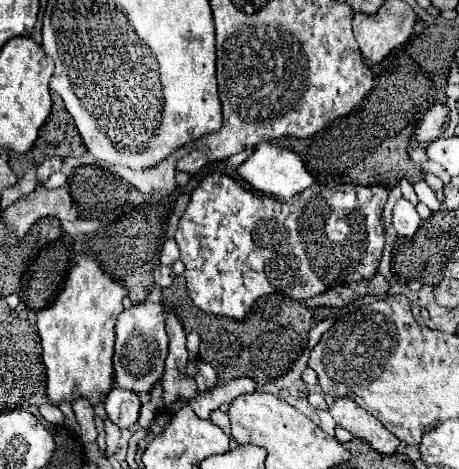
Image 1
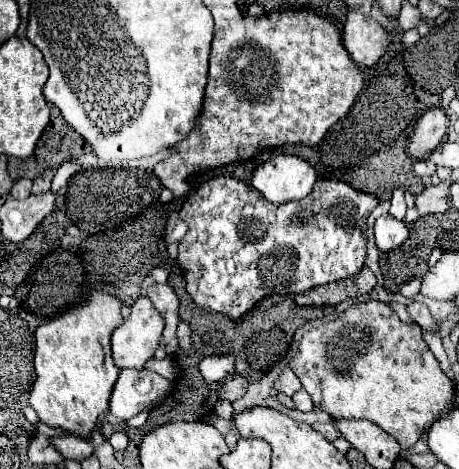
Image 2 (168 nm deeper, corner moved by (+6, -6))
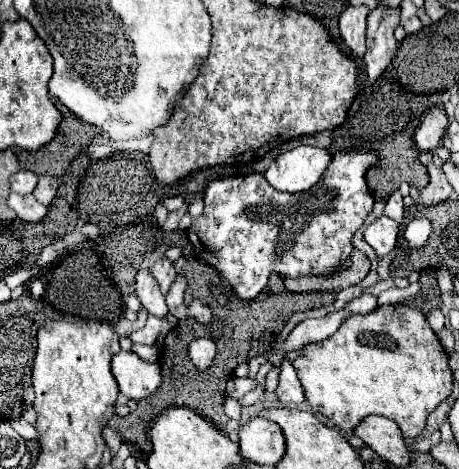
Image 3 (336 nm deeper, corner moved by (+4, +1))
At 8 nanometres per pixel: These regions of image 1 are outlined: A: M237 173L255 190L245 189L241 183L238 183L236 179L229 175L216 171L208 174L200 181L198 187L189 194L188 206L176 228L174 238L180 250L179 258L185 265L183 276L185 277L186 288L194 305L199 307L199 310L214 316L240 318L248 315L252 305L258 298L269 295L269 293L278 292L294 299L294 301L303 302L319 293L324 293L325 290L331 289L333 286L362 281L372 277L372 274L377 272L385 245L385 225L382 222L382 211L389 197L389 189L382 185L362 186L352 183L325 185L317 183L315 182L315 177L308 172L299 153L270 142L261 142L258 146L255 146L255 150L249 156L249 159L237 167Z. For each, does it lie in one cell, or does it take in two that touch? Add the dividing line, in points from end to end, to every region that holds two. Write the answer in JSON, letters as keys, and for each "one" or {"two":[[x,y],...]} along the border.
{"A":{"two":[[315,182],[287,199],[277,198],[255,190]]}}

